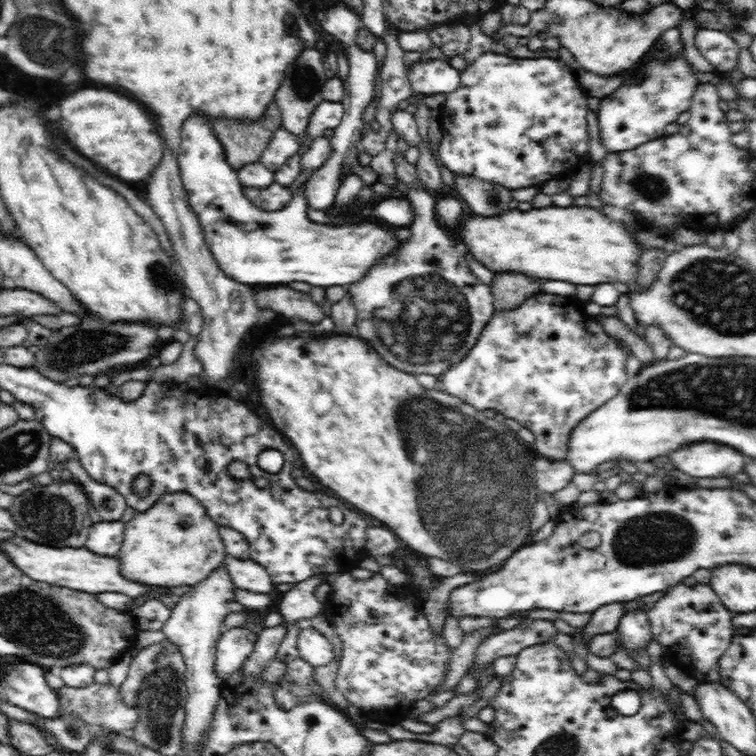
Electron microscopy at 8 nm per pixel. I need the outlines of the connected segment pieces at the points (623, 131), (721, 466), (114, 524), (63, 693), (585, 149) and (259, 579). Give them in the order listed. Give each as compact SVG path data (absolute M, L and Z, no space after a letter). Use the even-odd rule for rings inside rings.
M682 55L678 59L651 59L626 74L624 84L602 99L598 108L599 134L608 153L633 150L645 142L666 136L664 128L690 109L699 86L693 66ZM643 74L642 80L635 77Z
M698 442L670 454L672 464L692 478L732 478L744 471L744 456L731 446Z
M120 520L93 523L85 547L96 554L108 557L120 556L125 526L126 523Z
M92 683L91 685L74 688L64 687L56 689L60 700L60 711L58 717L62 715L76 715L78 719L88 722L91 727L104 726L116 733L129 733L138 720L136 709L126 706L123 700L120 687L114 687L112 683Z
M492 51L483 53L475 61L468 63L467 67L461 72L460 87L446 96L446 104L439 109L439 123L442 132L442 139L440 140L440 144L438 144L440 160L446 168L451 170L452 174L474 175L484 180L487 187L496 183L510 190L526 188L528 186L540 188L549 179L558 180L562 177L577 175L577 171L581 169L582 165L589 161L588 124L586 121L586 115L589 110L589 97L586 90L582 88L578 79L576 79L572 68L560 58L516 58Z
M227 554L223 564L226 567L226 573L230 575L230 579L237 588L258 594L274 594L276 585L271 580L270 574L264 566L254 560L240 559Z

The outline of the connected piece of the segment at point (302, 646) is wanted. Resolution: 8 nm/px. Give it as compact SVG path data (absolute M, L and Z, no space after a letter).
M310 626L303 627L298 634L297 644L299 656L313 667L326 666L336 658L328 638Z

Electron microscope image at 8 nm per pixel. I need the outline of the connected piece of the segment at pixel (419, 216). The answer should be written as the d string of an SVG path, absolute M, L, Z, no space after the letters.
M412 188L405 194L404 198L414 209L414 220L409 227L414 235L404 240L402 251L396 248L390 256L376 260L362 280L347 285L348 295L352 297L357 314L353 334L366 342L370 340L370 344L382 354L382 358L397 369L410 374L426 373L437 377L450 366L462 362L463 356L476 344L477 336L495 311L493 294L488 285L470 272L464 253L456 250L447 236L434 236L439 234L436 228L441 229L436 222L436 195L420 188Z

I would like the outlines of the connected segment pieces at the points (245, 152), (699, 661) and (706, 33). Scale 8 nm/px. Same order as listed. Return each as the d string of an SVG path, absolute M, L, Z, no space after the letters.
M273 102L256 122L241 122L232 118L218 118L212 122L214 134L224 148L227 162L234 169L261 162L272 135L281 127L281 113Z
M681 583L673 586L647 611L647 615L653 639L664 647L666 663L674 663L678 667L691 666L703 676L719 666L720 657L731 647L732 638L736 635L733 613L720 601L713 588L706 584L687 586Z
M698 27L694 45L718 74L737 68L740 47L726 31Z

